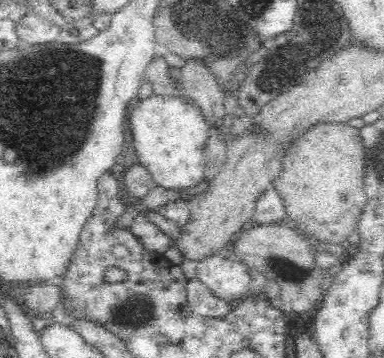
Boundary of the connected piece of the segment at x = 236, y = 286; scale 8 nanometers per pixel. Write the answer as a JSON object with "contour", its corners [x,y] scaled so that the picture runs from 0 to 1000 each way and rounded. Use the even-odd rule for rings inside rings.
{"contour":[[[563,707],[510,729],[510,771],[560,827],[591,844],[641,830],[654,791],[654,757],[630,729]]]}

